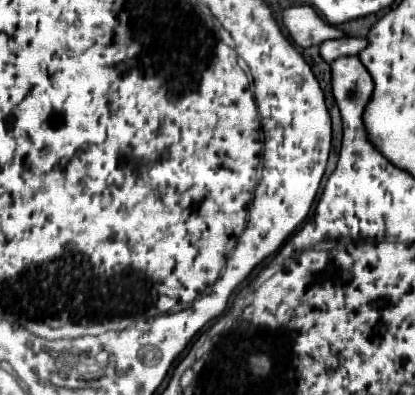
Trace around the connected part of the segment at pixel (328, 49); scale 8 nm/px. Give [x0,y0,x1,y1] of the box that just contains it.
[320,38,368,62]

